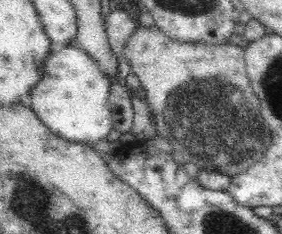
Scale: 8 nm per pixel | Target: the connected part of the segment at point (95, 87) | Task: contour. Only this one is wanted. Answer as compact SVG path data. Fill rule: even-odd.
M75 44L65 45L46 56L41 78L30 90L27 103L40 121L56 135L71 142L91 145L106 138L113 128L109 86L110 79L96 66L90 54Z

